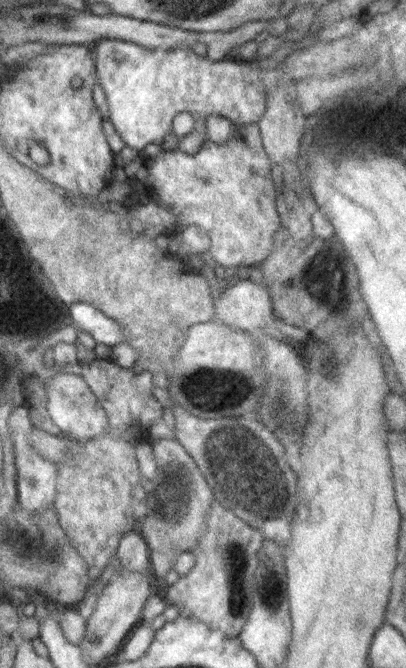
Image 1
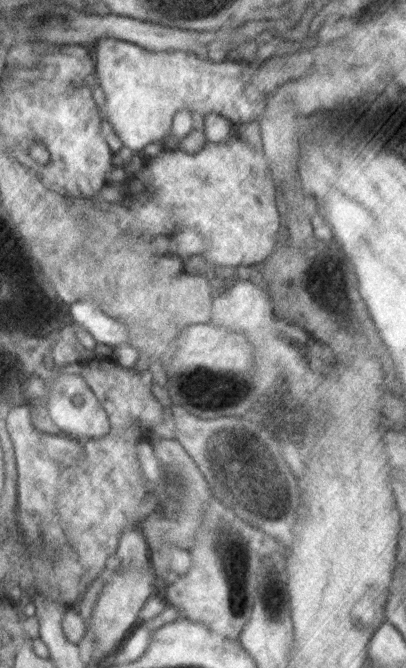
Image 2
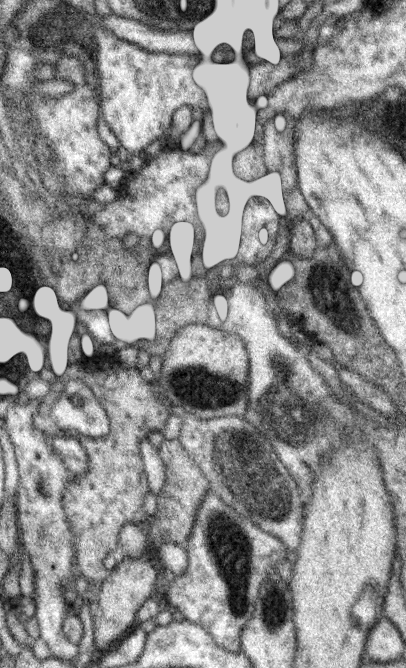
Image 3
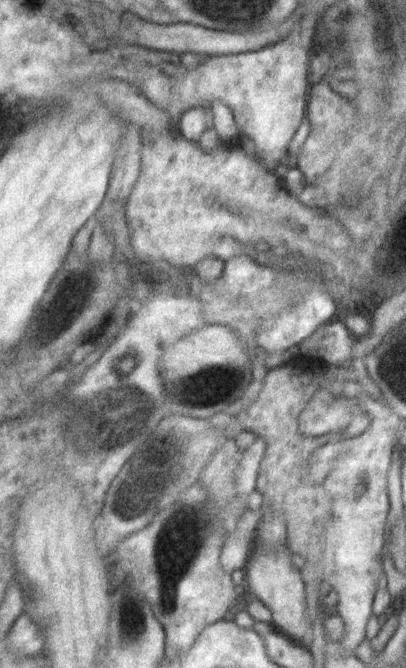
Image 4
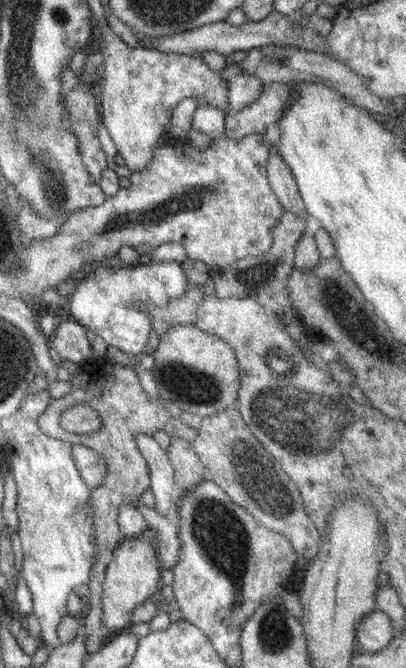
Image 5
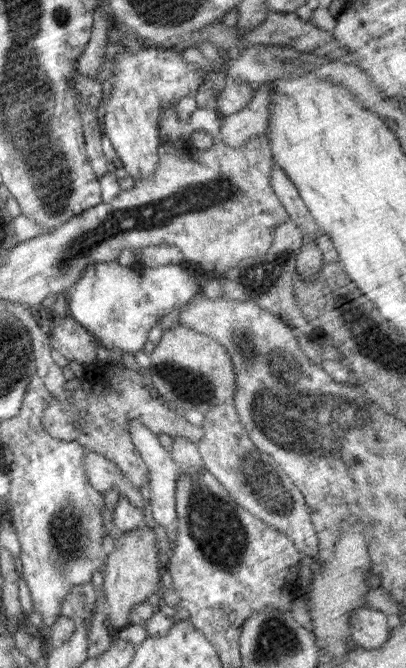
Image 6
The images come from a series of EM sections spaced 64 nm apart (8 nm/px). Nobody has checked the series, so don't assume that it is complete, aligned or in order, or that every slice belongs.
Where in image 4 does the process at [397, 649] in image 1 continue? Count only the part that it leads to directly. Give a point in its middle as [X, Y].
[27, 639]

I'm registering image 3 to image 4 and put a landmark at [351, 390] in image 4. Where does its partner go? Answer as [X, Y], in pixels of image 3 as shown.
[54, 390]

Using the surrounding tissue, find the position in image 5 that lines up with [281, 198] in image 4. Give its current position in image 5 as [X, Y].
[124, 198]

